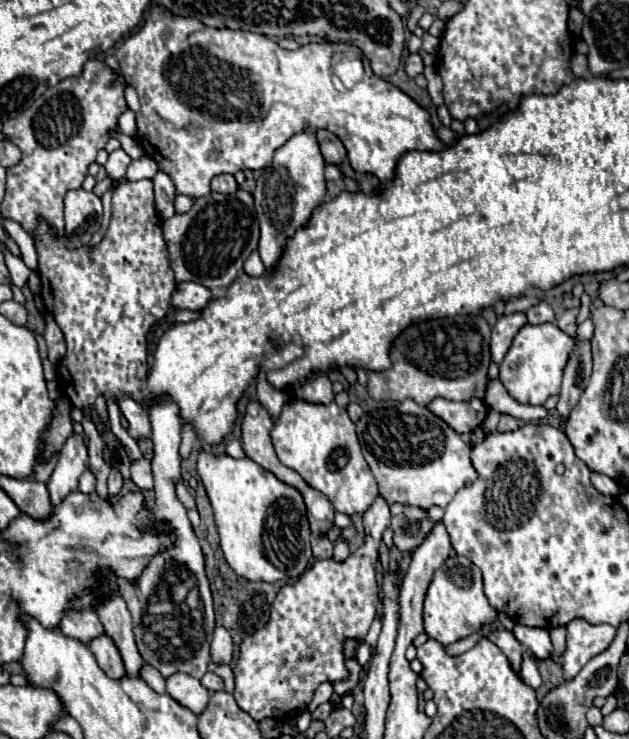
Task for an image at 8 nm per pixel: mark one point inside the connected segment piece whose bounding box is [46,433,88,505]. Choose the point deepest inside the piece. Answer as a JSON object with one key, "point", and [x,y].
{"point":[64,480]}

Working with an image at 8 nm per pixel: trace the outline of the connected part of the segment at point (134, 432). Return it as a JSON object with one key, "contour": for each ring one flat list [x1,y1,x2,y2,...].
{"contour":[[122,397,120,399,120,411,128,421,128,435,132,439,136,439,136,441,148,439,150,421,148,421,148,413,142,409,142,405,132,401,132,399,128,399,128,397]]}

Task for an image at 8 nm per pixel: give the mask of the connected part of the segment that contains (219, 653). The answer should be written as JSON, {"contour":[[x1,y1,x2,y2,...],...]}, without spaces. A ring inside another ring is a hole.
{"contour":[[218,625,214,629,214,637,212,637,212,663,230,663,232,661,232,637,230,633]]}

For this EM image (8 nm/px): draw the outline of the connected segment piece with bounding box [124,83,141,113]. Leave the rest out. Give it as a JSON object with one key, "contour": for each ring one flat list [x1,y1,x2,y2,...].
{"contour":[[126,83,124,95,128,107,132,109,134,113,137,113,141,108,141,104,135,89]]}

